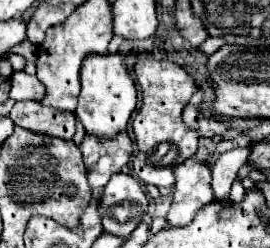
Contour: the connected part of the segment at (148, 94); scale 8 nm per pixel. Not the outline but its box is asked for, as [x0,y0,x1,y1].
[133,60,199,188]

